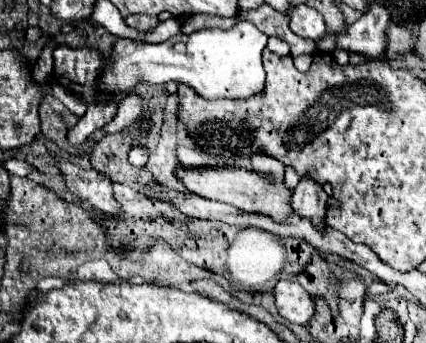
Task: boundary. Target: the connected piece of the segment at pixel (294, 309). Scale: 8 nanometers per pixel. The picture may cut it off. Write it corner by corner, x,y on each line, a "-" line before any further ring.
278,281
278,285
274,287
274,297
278,313
290,323
306,325
314,315
314,301
306,293
306,289
296,281

